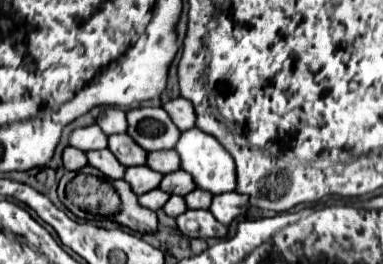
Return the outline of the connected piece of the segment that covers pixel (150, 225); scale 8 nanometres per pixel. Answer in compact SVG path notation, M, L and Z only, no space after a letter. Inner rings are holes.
M119 179L119 181L113 181L113 187L117 189L117 193L121 197L121 209L111 219L117 221L119 225L129 227L131 231L137 231L137 233L157 231L155 211L149 211L137 203L137 195L131 191L129 183Z

